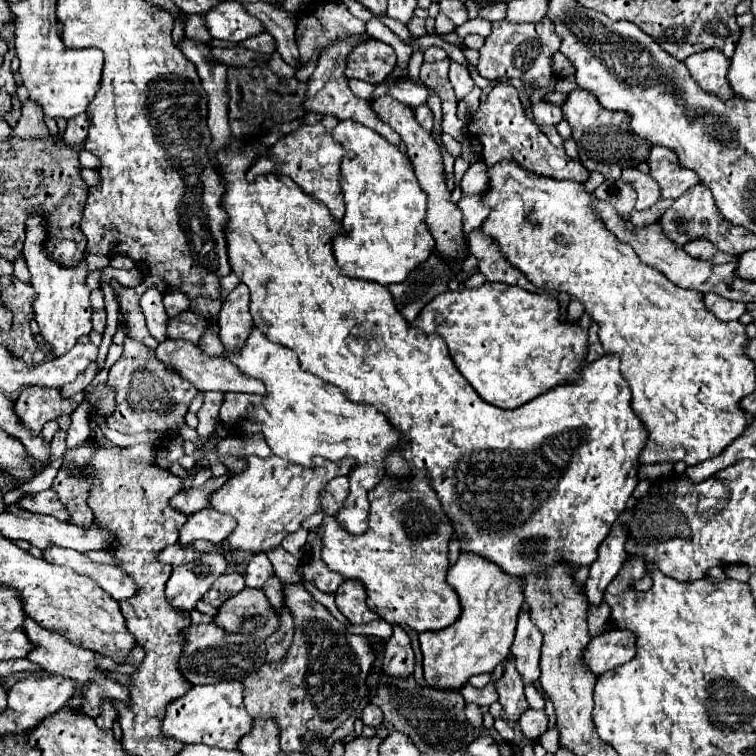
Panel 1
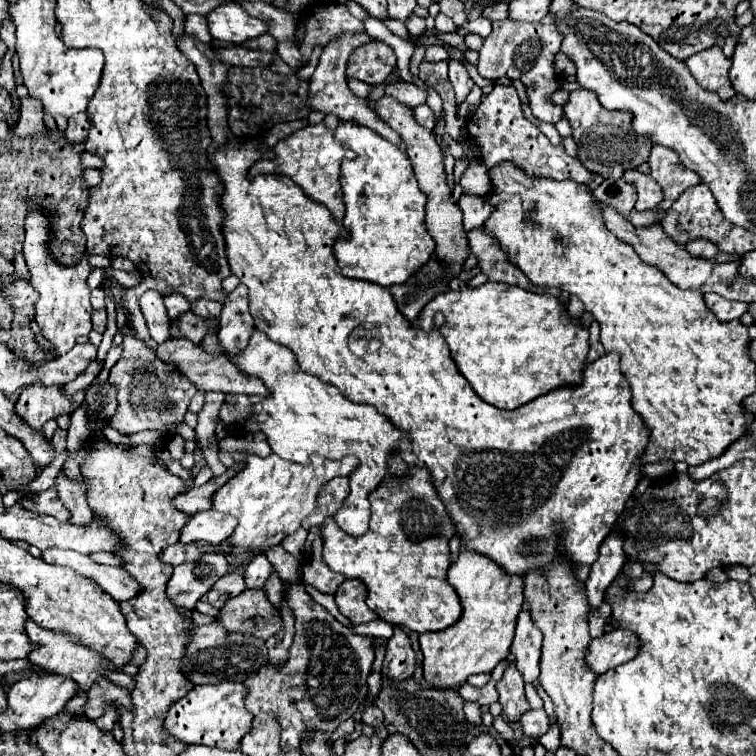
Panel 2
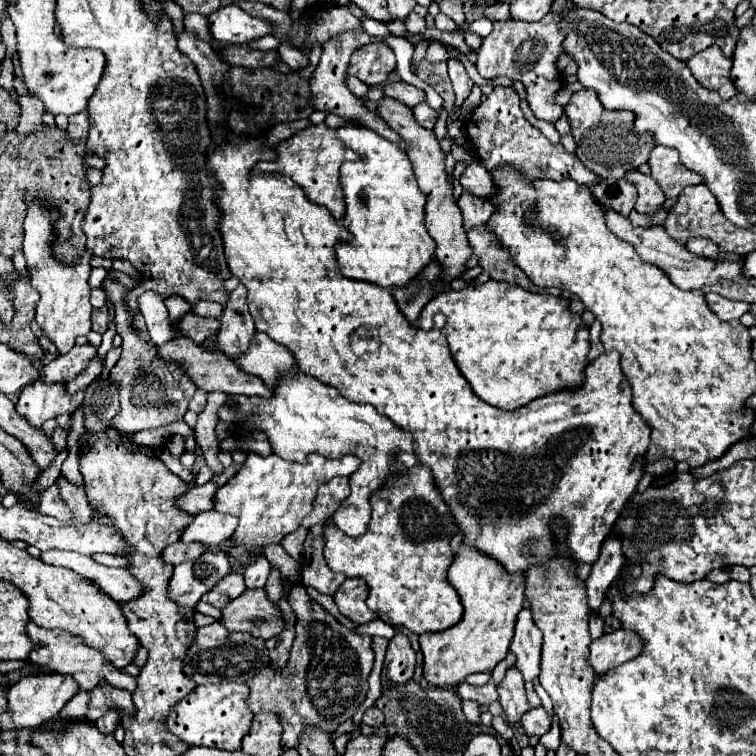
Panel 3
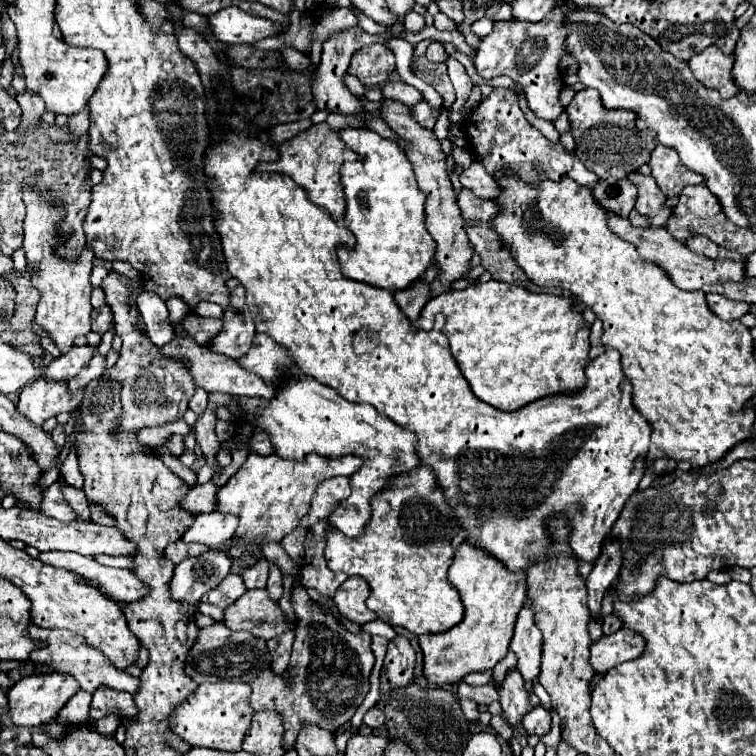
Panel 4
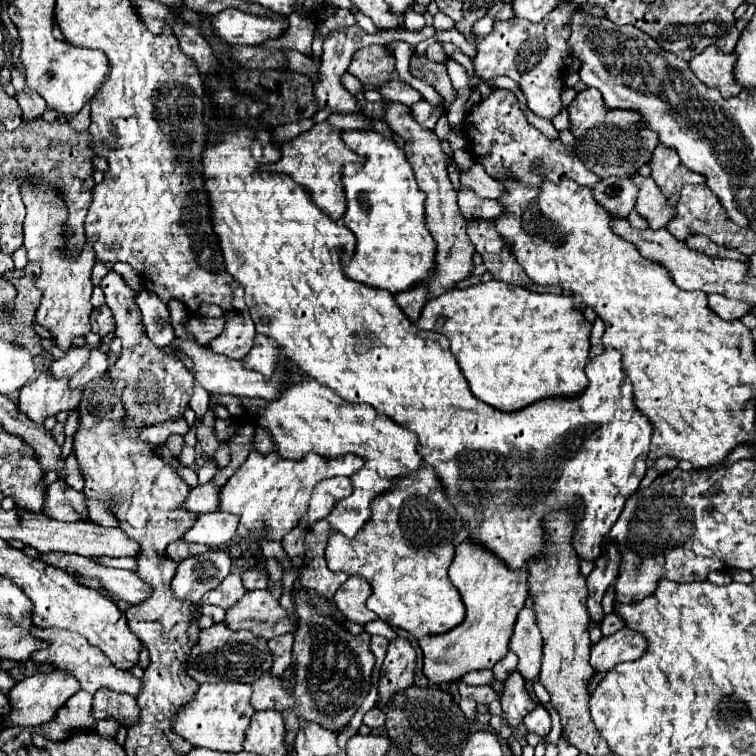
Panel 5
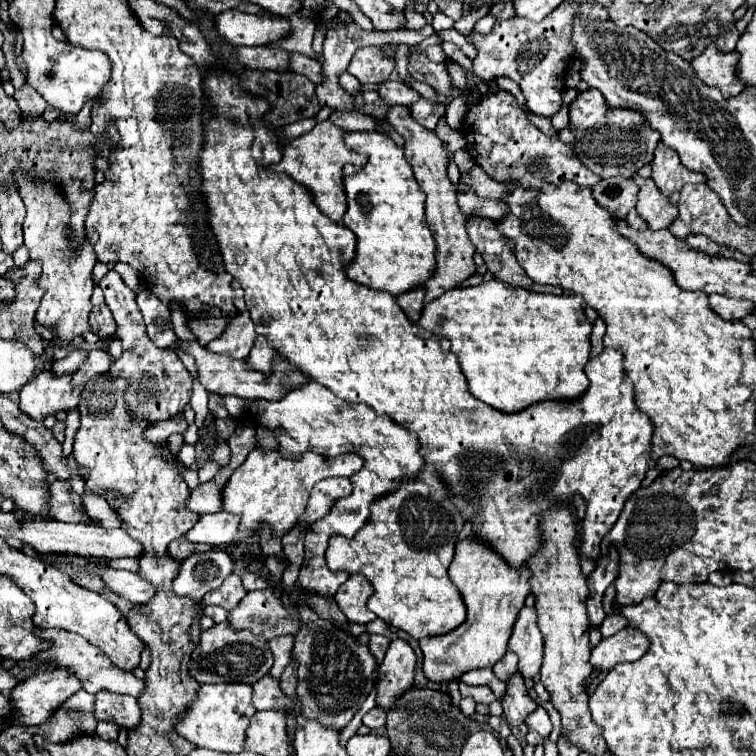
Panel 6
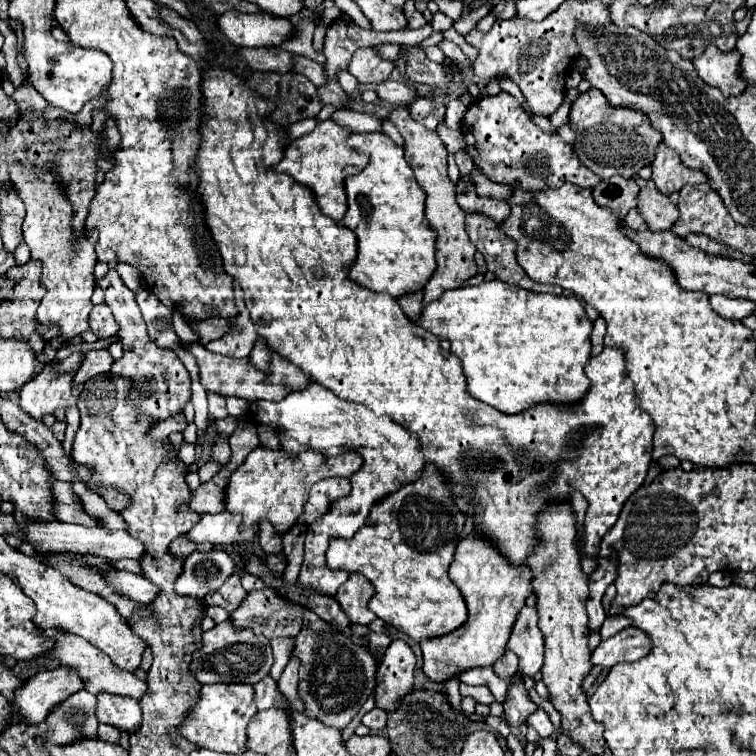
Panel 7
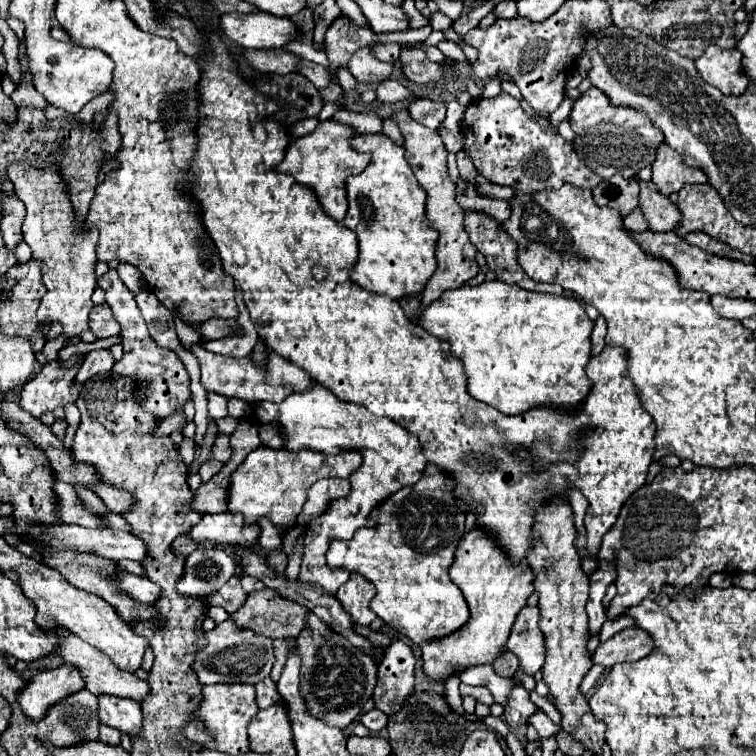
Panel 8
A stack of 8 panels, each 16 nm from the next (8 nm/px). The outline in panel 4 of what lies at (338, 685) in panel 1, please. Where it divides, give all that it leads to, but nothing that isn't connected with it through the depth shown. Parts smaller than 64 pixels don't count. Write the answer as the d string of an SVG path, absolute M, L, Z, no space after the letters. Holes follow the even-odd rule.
M294 586L290 596L292 608L296 612L296 638L292 646L290 664L282 674L274 674L272 668L266 668L266 672L260 672L250 684L250 708L254 712L260 710L274 710L282 716L284 724L284 748L294 748L296 738L300 734L302 724L316 724L328 732L336 732L336 728L344 722L348 722L356 708L364 702L368 694L368 676L374 666L374 652L370 648L370 636L368 634L352 634L348 628L344 628L332 614L322 612L322 608L310 600L304 586Z

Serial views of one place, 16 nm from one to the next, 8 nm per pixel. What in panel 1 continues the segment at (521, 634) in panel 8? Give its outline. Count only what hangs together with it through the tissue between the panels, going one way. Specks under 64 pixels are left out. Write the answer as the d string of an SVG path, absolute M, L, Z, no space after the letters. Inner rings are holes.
M522 612L518 616L516 638L510 652L516 658L516 670L520 672L524 684L536 684L540 678L540 630L534 628L530 616Z

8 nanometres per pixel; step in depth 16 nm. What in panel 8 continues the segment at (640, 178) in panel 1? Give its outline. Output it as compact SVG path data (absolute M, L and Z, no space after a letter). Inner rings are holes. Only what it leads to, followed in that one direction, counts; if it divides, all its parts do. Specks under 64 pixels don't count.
M636 178L640 184L640 204L638 210L644 214L652 232L670 232L680 220L678 206L668 200L668 196L660 194L660 190L652 182L644 182Z

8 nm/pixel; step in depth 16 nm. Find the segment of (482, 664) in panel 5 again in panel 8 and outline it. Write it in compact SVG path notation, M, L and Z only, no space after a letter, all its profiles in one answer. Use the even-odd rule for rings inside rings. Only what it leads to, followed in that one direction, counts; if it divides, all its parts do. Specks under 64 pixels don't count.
M476 530L466 534L460 542L454 564L450 566L450 578L462 590L470 608L470 618L456 632L420 644L424 672L432 680L446 680L454 672L458 674L472 666L494 664L494 660L504 654L518 612L526 606L528 596L534 592L532 570L528 564L512 564L506 556L502 556L500 548L488 540L488 536L480 536Z

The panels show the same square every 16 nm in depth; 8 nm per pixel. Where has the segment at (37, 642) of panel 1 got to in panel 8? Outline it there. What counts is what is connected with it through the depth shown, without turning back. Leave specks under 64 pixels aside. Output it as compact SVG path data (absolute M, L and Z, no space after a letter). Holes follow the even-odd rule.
M54 628L48 630L48 636L56 636L58 644L54 648L52 654L58 654L62 658L62 664L72 664L78 668L78 672L84 678L84 688L92 694L112 694L112 696L124 696L124 698L134 698L136 702L140 702L146 694L148 694L148 682L136 678L132 672L124 672L120 668L116 668L112 664L112 660L108 660L108 656L104 656L104 652L96 650L94 646L90 646L88 642L84 642L80 636L76 634L68 634L68 636L60 636Z

